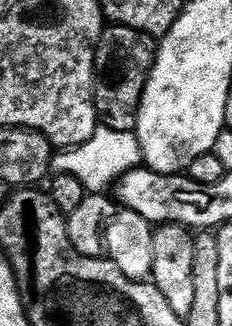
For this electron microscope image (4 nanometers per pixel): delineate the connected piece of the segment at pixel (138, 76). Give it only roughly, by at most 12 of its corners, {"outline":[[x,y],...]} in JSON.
{"outline":[[104,31],[95,101],[117,131],[135,132],[156,37]]}

